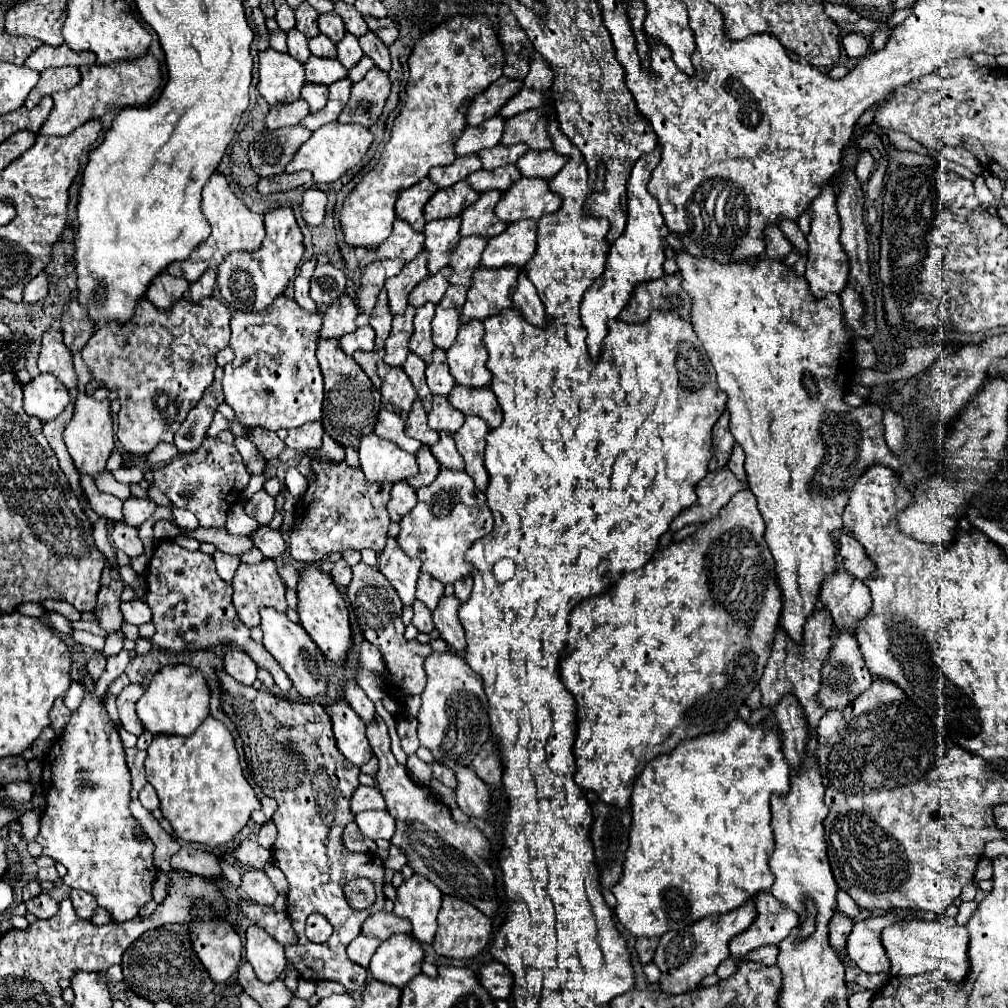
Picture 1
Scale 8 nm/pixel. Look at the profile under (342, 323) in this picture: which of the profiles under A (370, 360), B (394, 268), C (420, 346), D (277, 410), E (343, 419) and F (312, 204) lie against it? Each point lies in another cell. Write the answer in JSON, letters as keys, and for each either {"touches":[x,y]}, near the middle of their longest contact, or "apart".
{"A":"apart","B":{"touches":[357,305]},"C":"apart","D":{"touches":[320,328]},"E":{"touches":[329,339]},"F":"apart"}

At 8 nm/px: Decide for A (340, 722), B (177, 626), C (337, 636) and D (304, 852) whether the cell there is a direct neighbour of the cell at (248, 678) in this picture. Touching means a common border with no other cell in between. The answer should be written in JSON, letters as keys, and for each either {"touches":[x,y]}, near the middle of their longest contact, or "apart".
{"A":"apart","B":{"touches":[246,653]},"C":"apart","D":{"touches":[237,680]}}

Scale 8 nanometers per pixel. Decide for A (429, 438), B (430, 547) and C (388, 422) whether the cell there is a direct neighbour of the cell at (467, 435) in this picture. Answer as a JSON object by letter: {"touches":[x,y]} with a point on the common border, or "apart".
{"A":"apart","B":{"touches":[473,481]},"C":"apart"}

